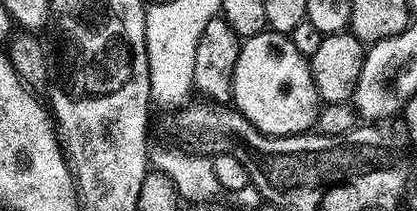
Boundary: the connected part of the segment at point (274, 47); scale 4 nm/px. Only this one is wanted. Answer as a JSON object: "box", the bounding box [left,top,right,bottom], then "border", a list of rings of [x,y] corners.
{"box":[232,28,318,138],"border":[[[265,28],[262,33],[243,39],[234,64],[232,81],[232,102],[254,128],[264,134],[273,134],[275,138],[285,138],[287,134],[303,134],[313,125],[318,113],[318,99],[313,86],[312,67],[309,59],[298,48],[294,48],[291,37],[278,34],[275,30]]]}

